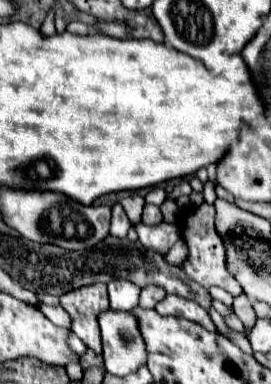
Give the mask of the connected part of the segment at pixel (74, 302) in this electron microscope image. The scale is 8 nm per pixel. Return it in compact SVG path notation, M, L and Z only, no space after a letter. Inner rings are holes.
M91 284L79 290L71 290L61 296L61 306L71 316L71 330L83 340L95 354L101 352L101 336L97 316L109 308L107 286Z

